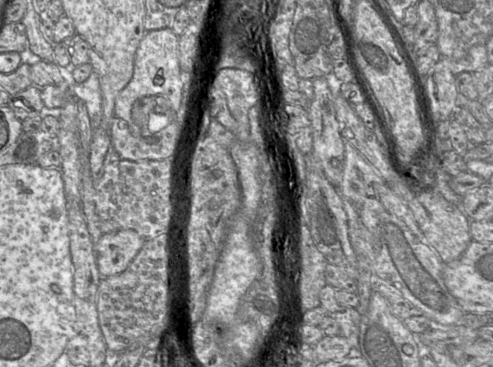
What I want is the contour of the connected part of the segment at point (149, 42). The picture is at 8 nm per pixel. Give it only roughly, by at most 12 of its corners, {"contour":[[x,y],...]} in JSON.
{"contour":[[147,31],[114,114],[137,137],[149,116],[178,111],[183,83],[179,37]]}

